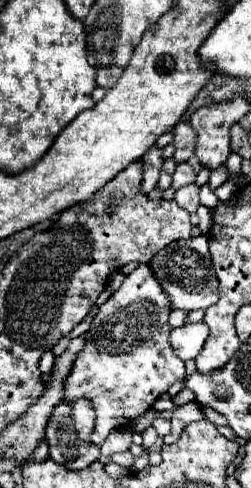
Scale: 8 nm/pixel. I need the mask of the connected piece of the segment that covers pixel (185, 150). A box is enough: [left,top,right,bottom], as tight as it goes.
[174,122,194,164]

